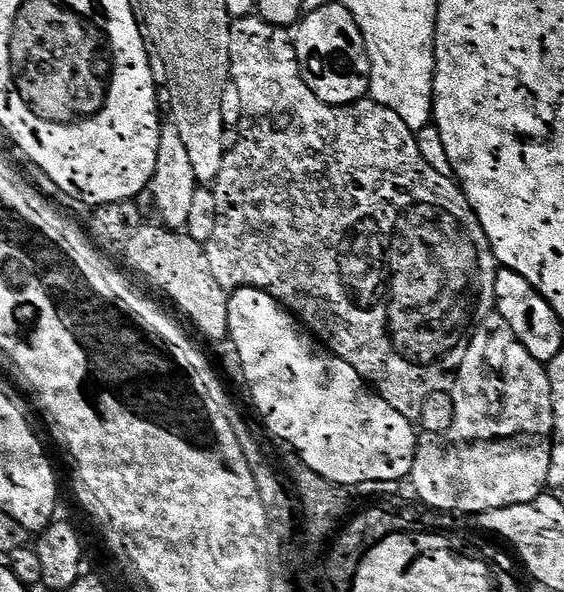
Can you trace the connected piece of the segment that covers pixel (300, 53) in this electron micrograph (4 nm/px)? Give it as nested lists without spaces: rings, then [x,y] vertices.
[[[337,2],[324,4],[313,12],[305,11],[294,28],[295,62],[300,67],[300,76],[304,84],[323,104],[355,104],[363,100],[368,93],[368,60],[366,46],[360,27],[354,22],[350,10]]]

